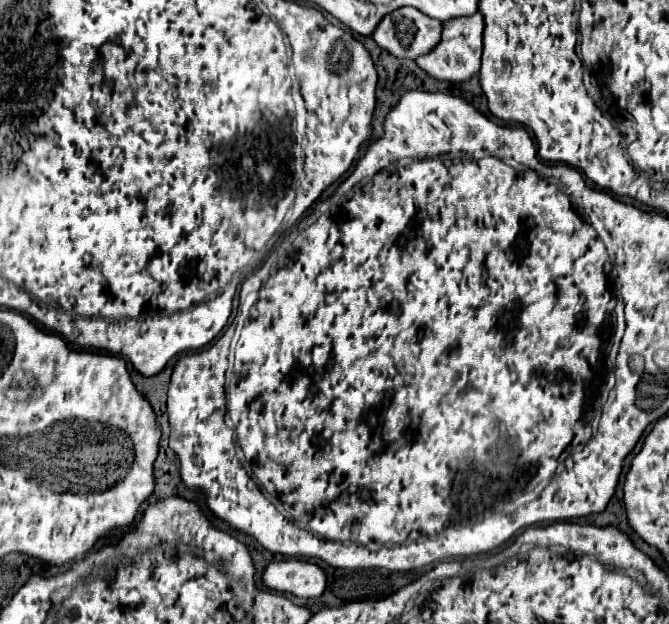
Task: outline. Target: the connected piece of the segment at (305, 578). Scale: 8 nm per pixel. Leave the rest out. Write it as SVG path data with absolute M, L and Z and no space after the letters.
M274 561L264 571L264 583L274 591L312 599L326 591L326 573L320 565L310 561Z

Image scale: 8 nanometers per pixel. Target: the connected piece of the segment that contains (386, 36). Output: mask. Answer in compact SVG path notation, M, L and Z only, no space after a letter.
M402 7L386 15L376 27L372 39L398 59L418 59L440 43L442 23L426 17L422 11Z

